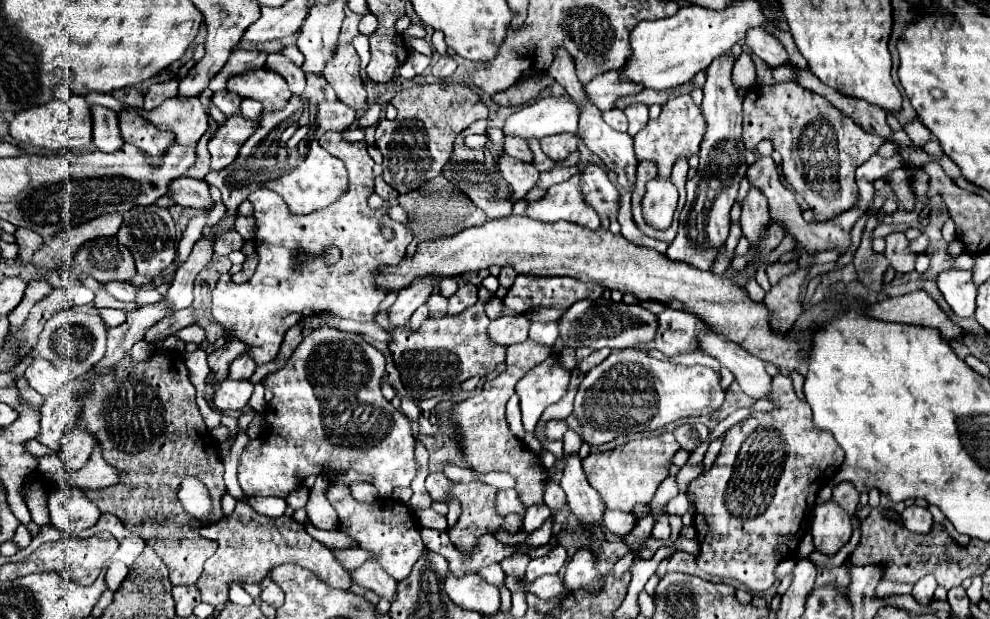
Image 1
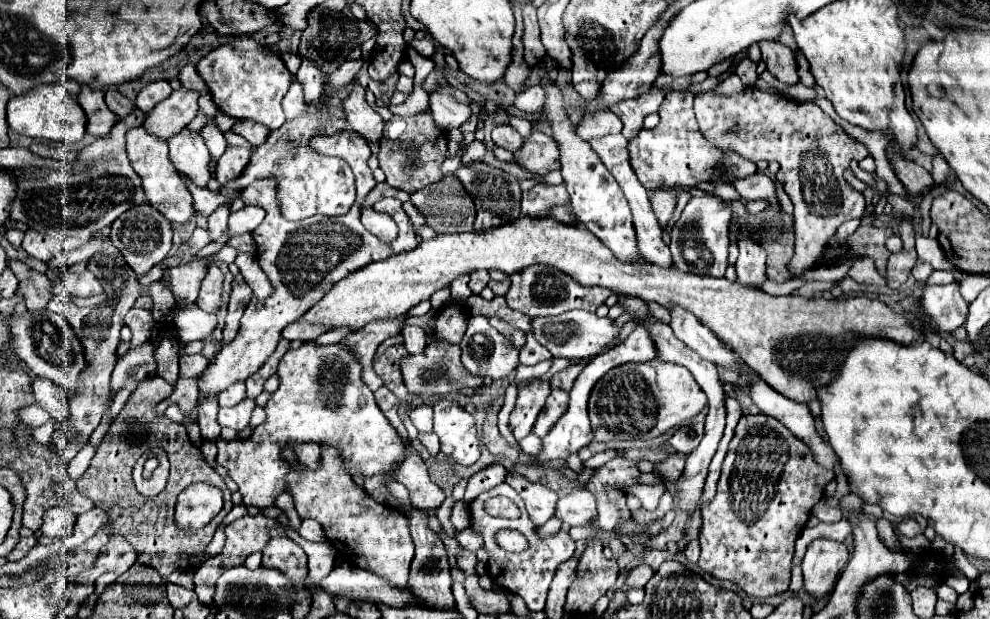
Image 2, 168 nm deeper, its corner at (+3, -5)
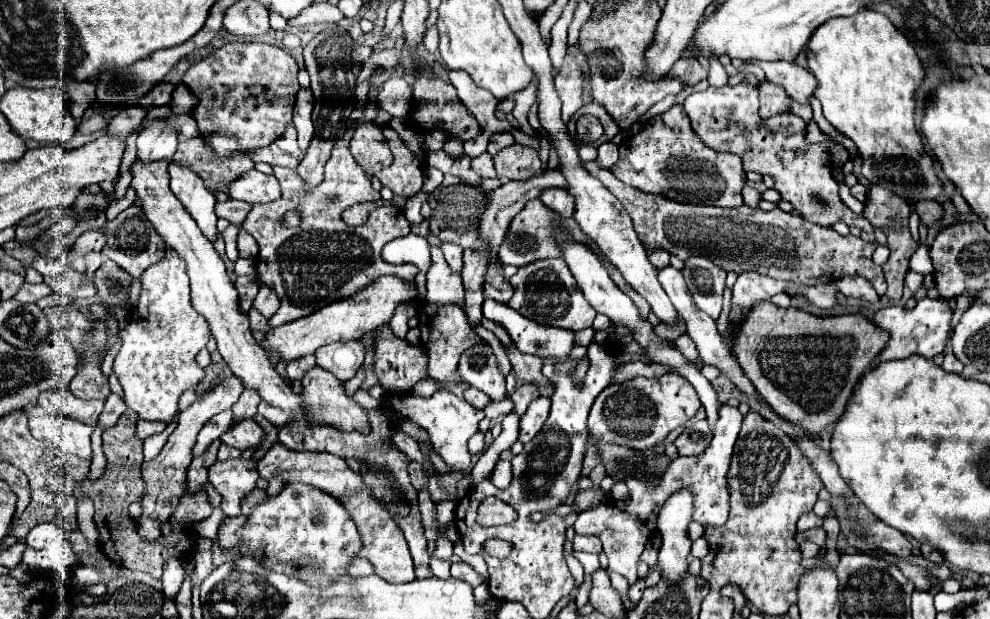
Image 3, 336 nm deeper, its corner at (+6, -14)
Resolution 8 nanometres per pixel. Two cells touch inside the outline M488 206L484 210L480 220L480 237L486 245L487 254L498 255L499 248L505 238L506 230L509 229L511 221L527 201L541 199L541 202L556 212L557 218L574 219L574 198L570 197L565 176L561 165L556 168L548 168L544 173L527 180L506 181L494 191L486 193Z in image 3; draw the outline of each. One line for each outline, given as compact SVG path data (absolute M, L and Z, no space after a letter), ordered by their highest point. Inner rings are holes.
M561 165L556 168L548 168L544 173L537 174L536 177L529 177L527 180L506 181L503 185L496 188L494 191L486 193L488 206L484 210L480 220L480 237L486 245L487 254L498 255L499 248L505 238L506 230L509 229L511 221L518 212L521 212L522 207L527 201L532 199L540 199L543 190L557 188L566 189L567 183L565 176L562 173Z
M567 188L543 190L540 199L548 209L556 212L557 218L574 219L574 198L570 197Z

